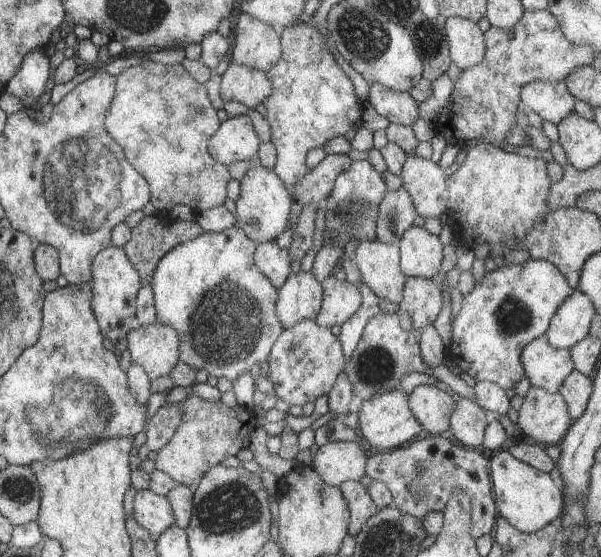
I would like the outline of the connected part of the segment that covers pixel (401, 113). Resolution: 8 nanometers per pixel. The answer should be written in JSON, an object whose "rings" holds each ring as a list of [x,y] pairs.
{"rings":[[[379,82],[370,84],[368,101],[390,123],[413,125],[421,116],[417,102],[408,92],[391,90]]]}

